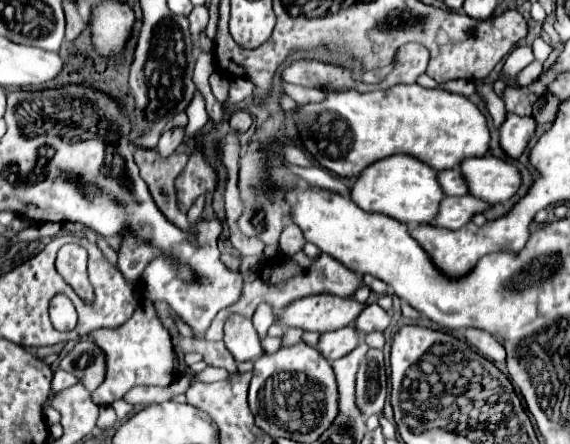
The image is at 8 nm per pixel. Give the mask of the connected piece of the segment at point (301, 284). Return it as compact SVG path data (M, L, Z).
M322 255L312 267L306 269L306 273L304 273L302 277L294 277L294 279L290 279L290 281L286 281L286 283L280 283L280 285L274 285L274 287L262 285L262 281L258 281L258 269L260 269L260 257L244 257L244 259L242 259L240 273L242 273L242 277L244 277L244 293L246 293L246 297L242 297L242 301L230 305L230 307L226 307L226 309L222 309L222 311L216 315L216 319L212 321L212 325L210 325L208 333L206 333L206 339L210 339L210 341L222 341L226 319L228 319L230 315L242 315L242 317L248 317L248 319L250 319L250 317L254 315L256 305L260 305L262 301L270 303L270 305L274 307L274 311L278 313L278 311L282 311L286 305L290 305L292 301L296 301L296 299L300 299L300 297L318 295L318 293L332 293L332 295L340 295L340 297L352 297L354 291L360 287L360 277L358 277L354 271L346 269L340 261L336 261L336 259L330 257L330 255Z

